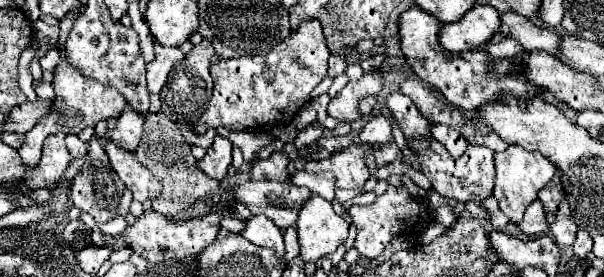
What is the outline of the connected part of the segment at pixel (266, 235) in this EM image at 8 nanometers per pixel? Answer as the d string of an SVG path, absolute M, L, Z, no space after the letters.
M252 215L246 221L246 231L242 231L242 235L246 235L246 239L254 245L264 245L274 249L280 257L284 257L284 241L282 241L282 231L268 221L268 217L264 215Z

